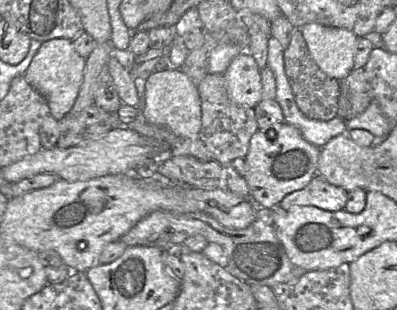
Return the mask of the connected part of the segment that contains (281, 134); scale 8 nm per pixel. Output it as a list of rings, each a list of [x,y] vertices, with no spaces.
[[[283,122],[272,128],[276,137],[270,140],[266,130],[257,130],[251,137],[249,150],[245,156],[245,180],[249,198],[258,206],[270,209],[295,191],[306,187],[317,174],[320,148],[309,143],[294,126]]]

